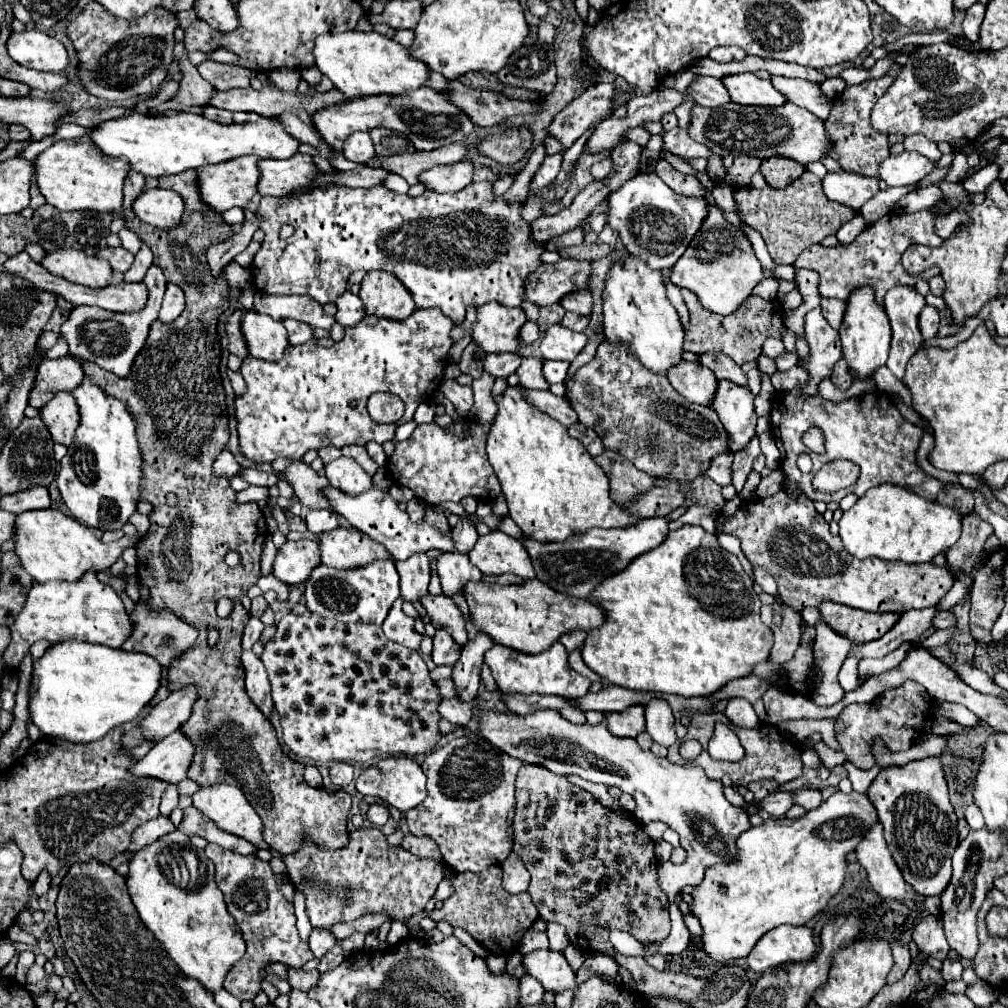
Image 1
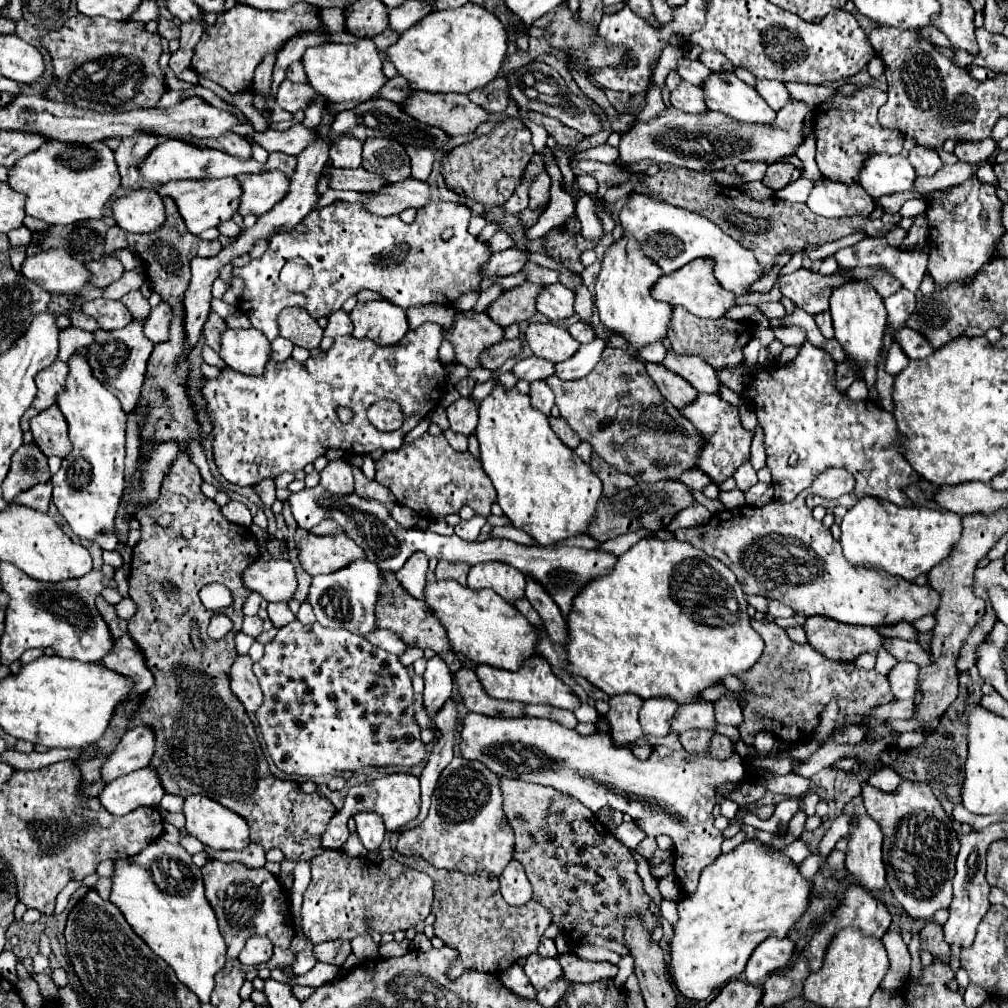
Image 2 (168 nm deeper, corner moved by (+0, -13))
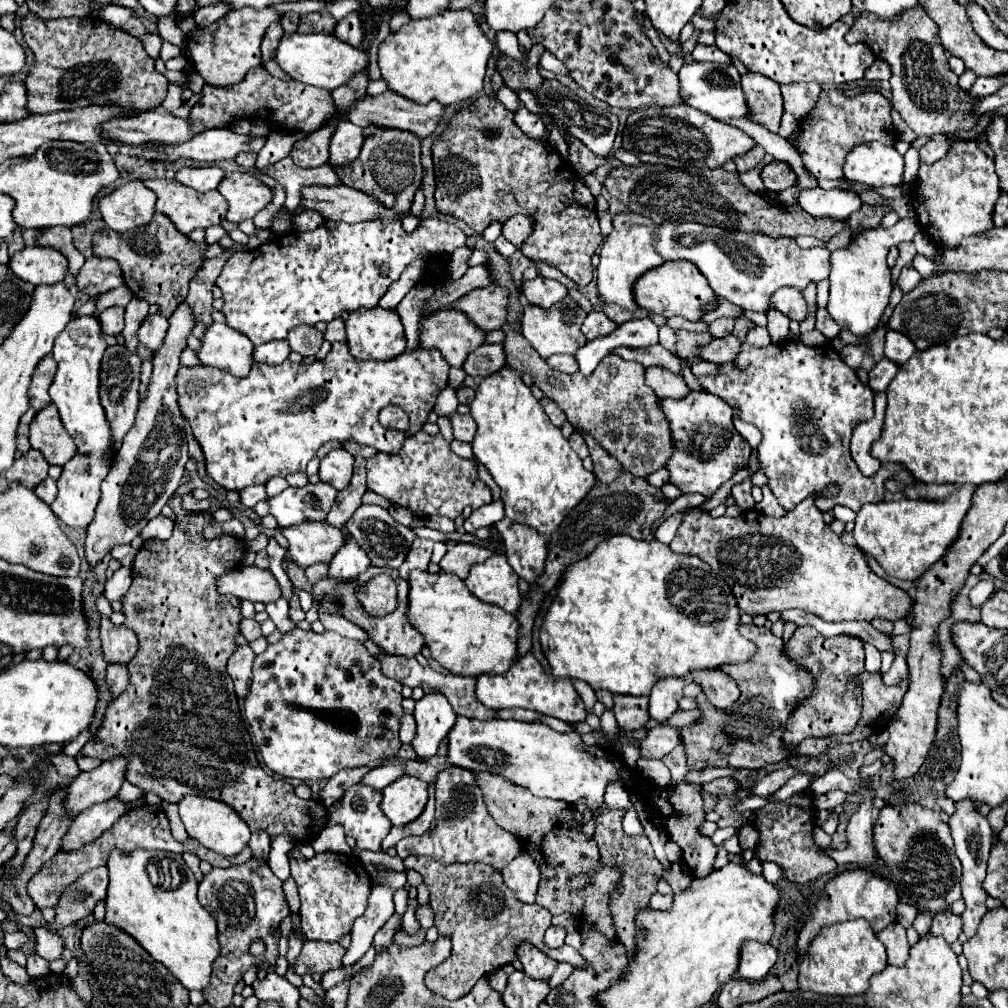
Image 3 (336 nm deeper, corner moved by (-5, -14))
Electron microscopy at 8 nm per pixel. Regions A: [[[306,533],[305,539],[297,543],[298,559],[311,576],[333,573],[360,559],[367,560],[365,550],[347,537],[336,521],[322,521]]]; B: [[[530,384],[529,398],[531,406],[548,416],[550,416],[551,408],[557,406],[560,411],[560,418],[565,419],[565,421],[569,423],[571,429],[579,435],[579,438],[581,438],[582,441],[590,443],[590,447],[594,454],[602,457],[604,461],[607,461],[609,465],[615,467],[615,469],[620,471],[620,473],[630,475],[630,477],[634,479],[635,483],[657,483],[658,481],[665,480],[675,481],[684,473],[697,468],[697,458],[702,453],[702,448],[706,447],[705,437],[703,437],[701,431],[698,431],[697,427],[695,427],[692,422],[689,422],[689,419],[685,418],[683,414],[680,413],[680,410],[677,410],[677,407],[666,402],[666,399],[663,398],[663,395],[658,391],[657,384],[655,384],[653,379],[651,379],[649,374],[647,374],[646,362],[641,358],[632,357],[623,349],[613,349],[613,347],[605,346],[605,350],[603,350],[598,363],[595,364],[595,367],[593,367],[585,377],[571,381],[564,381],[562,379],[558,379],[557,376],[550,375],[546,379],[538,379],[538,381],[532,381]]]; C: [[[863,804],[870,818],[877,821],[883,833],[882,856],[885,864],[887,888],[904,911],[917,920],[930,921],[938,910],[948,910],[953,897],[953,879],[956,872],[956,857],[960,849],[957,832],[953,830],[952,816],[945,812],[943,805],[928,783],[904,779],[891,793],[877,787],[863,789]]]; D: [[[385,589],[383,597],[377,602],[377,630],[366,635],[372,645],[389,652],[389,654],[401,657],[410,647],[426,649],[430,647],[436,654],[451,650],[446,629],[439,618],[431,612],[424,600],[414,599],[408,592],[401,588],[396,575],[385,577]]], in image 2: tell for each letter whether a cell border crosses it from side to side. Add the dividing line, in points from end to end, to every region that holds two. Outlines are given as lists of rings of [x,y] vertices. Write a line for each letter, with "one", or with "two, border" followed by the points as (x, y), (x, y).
A: two, border (341, 532), (322, 535), (307, 534)
B: two, border (543, 380), (551, 389), (556, 405)
C: one
D: two, border (377, 628), (394, 630), (410, 646)

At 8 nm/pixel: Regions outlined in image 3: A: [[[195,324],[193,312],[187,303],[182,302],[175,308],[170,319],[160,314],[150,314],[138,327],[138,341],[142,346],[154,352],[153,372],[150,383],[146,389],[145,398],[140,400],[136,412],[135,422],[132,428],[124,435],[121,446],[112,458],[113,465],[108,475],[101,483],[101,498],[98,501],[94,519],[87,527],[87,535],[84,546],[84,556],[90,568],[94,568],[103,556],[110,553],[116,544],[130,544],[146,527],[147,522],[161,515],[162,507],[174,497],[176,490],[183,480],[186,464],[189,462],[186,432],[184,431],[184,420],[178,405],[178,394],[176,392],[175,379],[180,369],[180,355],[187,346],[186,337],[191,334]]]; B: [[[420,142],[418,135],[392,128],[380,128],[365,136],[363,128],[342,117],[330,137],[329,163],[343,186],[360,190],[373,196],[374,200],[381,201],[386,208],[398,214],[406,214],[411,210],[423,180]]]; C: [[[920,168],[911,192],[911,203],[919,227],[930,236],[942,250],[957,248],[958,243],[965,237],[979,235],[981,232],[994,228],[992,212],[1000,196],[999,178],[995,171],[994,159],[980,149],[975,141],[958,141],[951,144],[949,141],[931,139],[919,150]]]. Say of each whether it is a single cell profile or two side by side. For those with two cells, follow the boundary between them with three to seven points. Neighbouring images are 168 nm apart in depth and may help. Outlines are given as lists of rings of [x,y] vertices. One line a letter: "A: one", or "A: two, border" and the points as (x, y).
A: two, border (168, 319), (165, 335), (155, 353)
B: two, border (365, 136), (356, 158), (351, 162), (332, 165)
C: two, border (951, 144), (945, 155), (935, 162), (921, 163)

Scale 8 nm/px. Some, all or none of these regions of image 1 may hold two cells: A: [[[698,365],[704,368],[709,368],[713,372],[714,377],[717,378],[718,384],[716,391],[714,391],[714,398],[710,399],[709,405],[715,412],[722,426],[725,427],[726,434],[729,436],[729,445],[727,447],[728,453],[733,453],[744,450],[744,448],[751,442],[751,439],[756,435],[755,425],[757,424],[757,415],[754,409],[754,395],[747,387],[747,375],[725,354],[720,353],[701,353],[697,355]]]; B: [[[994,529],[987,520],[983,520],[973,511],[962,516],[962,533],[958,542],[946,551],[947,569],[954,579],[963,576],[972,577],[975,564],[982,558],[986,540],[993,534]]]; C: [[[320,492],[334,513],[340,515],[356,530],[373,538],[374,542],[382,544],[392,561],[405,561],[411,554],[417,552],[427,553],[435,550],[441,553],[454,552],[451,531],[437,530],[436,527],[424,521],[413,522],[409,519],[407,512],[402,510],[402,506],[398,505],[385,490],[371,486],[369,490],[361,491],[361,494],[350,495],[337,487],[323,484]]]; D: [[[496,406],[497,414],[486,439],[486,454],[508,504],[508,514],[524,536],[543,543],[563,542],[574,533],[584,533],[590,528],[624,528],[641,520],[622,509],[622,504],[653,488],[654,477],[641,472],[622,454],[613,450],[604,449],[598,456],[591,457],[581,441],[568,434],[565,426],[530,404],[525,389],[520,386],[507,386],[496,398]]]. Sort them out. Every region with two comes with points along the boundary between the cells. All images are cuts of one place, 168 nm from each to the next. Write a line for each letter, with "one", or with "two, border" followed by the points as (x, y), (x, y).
A: two, border (718, 381), (720, 379), (728, 379), (746, 386)
B: one
C: one
D: two, border (594, 457), (594, 461), (608, 479), (609, 496), (621, 506)

